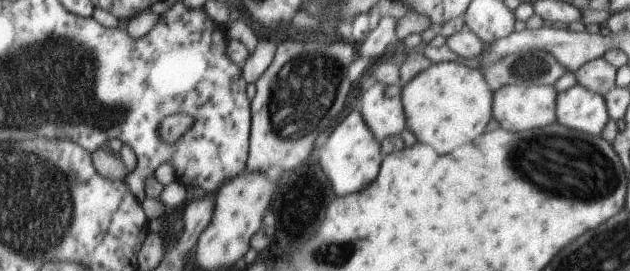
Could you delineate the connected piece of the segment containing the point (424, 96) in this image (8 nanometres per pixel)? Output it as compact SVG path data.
M455 61L432 63L400 89L406 127L419 143L435 147L439 155L449 153L465 143L471 143L485 131L485 125L491 119L492 90L478 68Z

